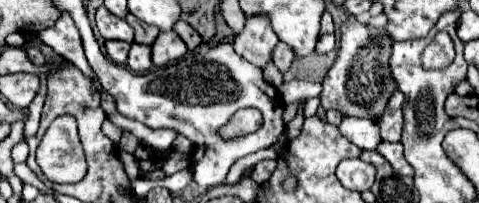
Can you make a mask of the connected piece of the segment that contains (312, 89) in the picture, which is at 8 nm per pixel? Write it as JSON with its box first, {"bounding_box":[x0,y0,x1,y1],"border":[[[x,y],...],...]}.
{"bounding_box":[278,80,322,104],"border":[[[292,80],[292,82],[284,82],[278,88],[278,92],[286,104],[292,104],[292,102],[298,102],[304,98],[308,100],[312,96],[320,96],[322,84],[320,82],[308,82],[308,80]]]}

